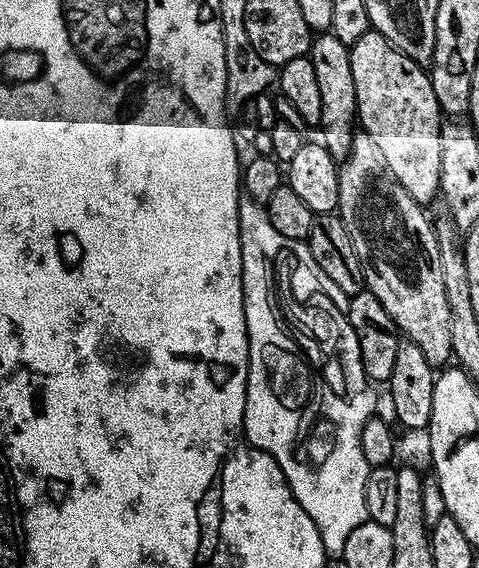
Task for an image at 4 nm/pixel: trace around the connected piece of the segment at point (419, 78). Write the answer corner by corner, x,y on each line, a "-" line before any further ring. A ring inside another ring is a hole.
371,30
351,45
351,74
355,77
357,119
360,127
371,134
375,147
383,154
383,162
391,174
422,206
438,199
439,138
443,113
429,81
429,73
422,65
405,56
383,33

